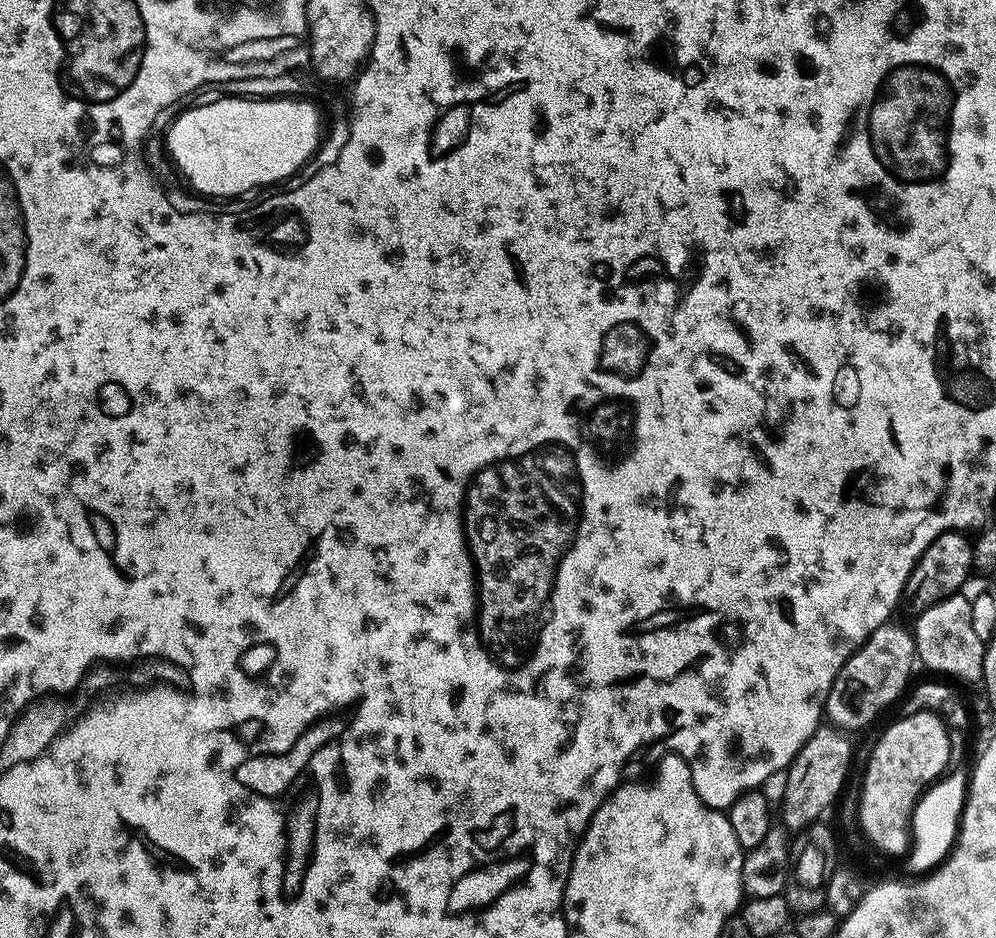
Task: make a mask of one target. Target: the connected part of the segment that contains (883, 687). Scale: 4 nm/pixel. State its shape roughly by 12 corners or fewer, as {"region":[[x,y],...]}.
{"region":[[896,622],[842,666],[826,716],[864,728],[909,687],[916,642]]}

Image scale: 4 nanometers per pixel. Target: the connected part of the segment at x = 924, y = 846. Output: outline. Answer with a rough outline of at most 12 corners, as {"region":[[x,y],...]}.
{"region":[[957,767],[920,796],[906,856],[914,874],[947,859],[968,782]]}

